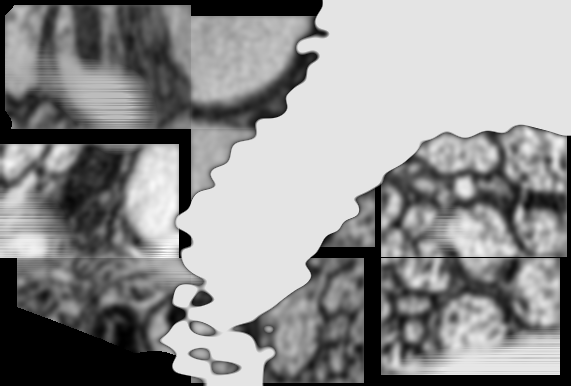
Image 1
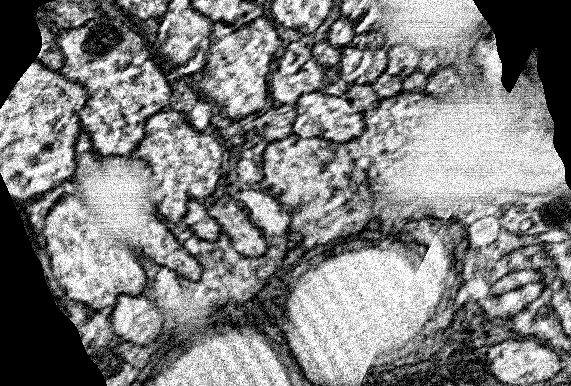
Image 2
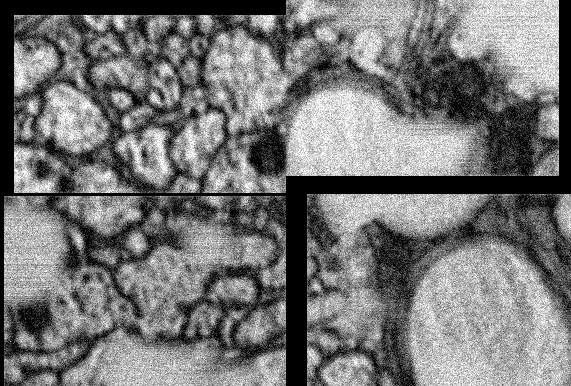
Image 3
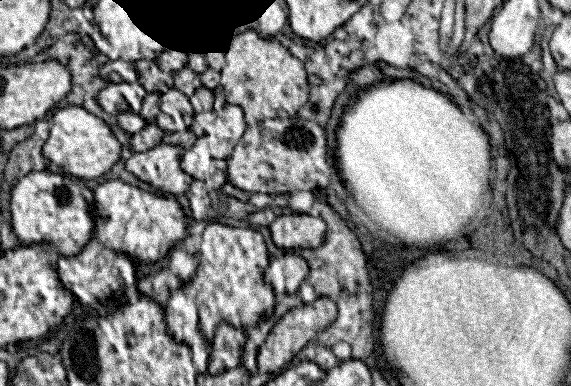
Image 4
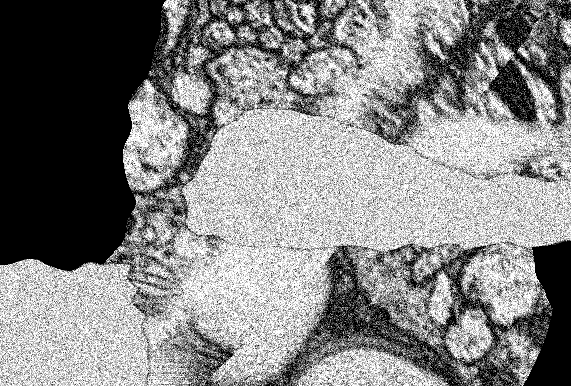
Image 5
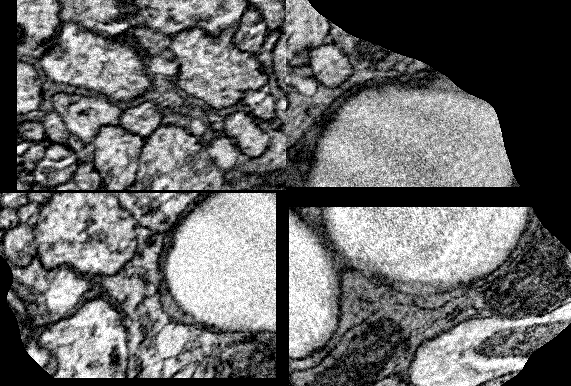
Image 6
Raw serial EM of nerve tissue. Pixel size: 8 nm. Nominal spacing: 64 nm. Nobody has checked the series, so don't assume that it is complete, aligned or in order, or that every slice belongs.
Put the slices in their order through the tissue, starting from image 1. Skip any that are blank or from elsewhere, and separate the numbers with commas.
1, 3, 4, 6, 5, 2

